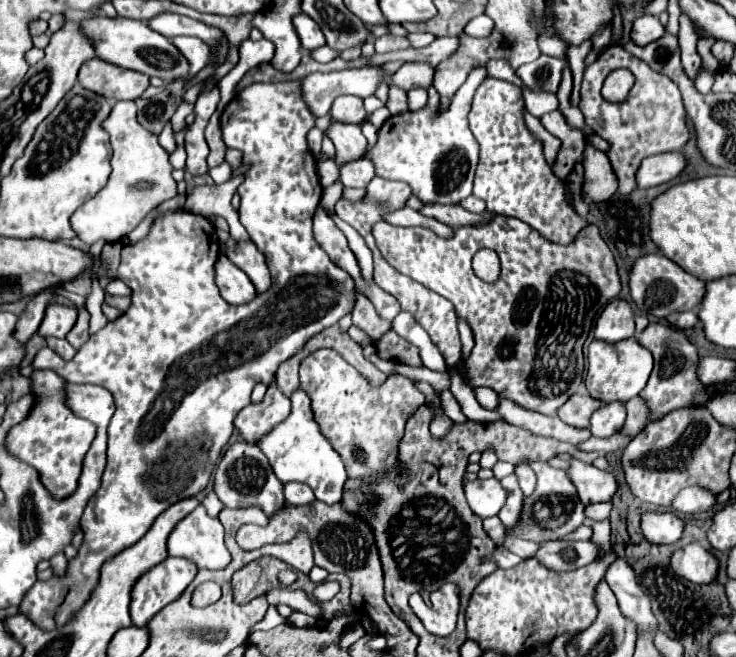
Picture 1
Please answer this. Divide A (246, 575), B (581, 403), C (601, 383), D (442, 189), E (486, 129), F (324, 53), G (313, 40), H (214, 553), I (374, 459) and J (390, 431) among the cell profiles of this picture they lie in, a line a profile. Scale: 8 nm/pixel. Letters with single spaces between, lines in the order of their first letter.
A
B
C
D
E
F
G
H
I J

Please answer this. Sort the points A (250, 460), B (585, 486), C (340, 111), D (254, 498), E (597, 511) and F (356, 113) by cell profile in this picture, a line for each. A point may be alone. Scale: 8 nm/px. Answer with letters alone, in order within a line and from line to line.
A D
B
C F
E

